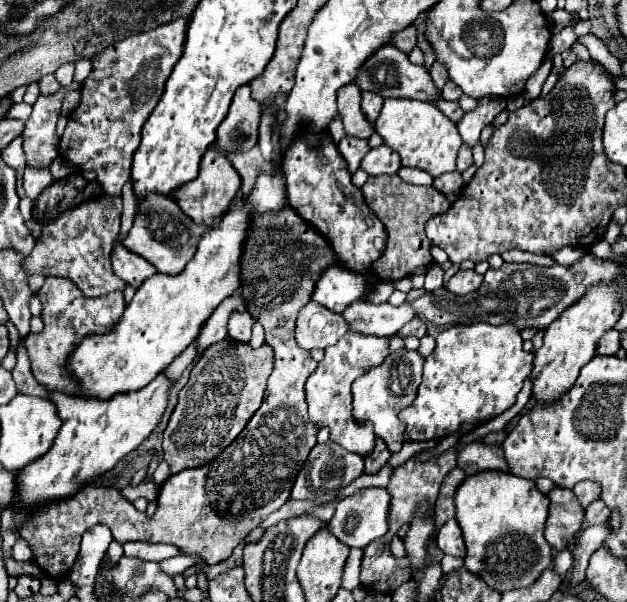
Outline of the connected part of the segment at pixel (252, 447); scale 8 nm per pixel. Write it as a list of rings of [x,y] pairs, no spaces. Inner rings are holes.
[[[285,206],[277,212],[263,212],[255,214],[249,222],[249,232],[243,242],[243,256],[241,256],[241,296],[245,298],[247,312],[265,328],[265,342],[273,346],[275,350],[275,368],[273,374],[267,380],[265,400],[259,406],[259,410],[251,416],[245,430],[237,436],[221,456],[211,460],[209,464],[201,468],[183,470],[179,474],[169,476],[160,486],[157,497],[157,512],[153,518],[147,518],[147,514],[137,512],[131,502],[123,498],[123,494],[117,488],[103,488],[103,486],[85,486],[81,492],[71,496],[69,500],[61,500],[57,504],[51,504],[49,508],[43,508],[41,512],[35,512],[25,526],[19,528],[19,536],[25,538],[33,550],[33,560],[39,564],[41,570],[45,570],[53,580],[67,578],[65,574],[71,570],[77,554],[79,554],[79,542],[85,530],[89,530],[95,524],[107,524],[113,532],[113,538],[119,544],[125,544],[127,540],[145,540],[145,542],[163,542],[173,544],[181,548],[185,554],[201,554],[203,562],[217,564],[231,556],[233,548],[253,530],[259,526],[259,522],[269,516],[271,512],[279,510],[287,500],[291,486],[297,478],[297,472],[301,470],[305,458],[309,456],[311,448],[317,444],[317,428],[311,424],[307,416],[307,404],[305,404],[305,380],[309,374],[317,368],[317,362],[305,352],[295,336],[293,328],[297,322],[297,312],[309,304],[313,296],[313,288],[317,280],[321,278],[321,272],[325,268],[337,264],[333,246],[327,242],[323,234],[319,234],[307,220],[303,220],[291,206]]]

